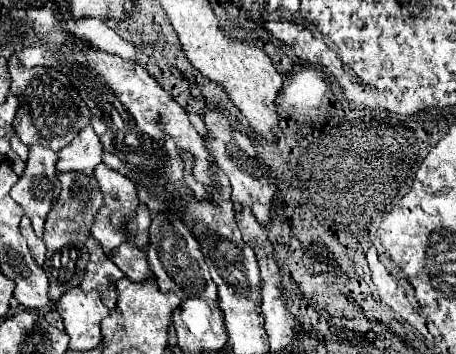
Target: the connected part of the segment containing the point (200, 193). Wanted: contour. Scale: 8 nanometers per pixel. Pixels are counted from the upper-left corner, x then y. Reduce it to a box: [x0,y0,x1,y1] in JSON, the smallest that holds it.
[184,155,208,199]

